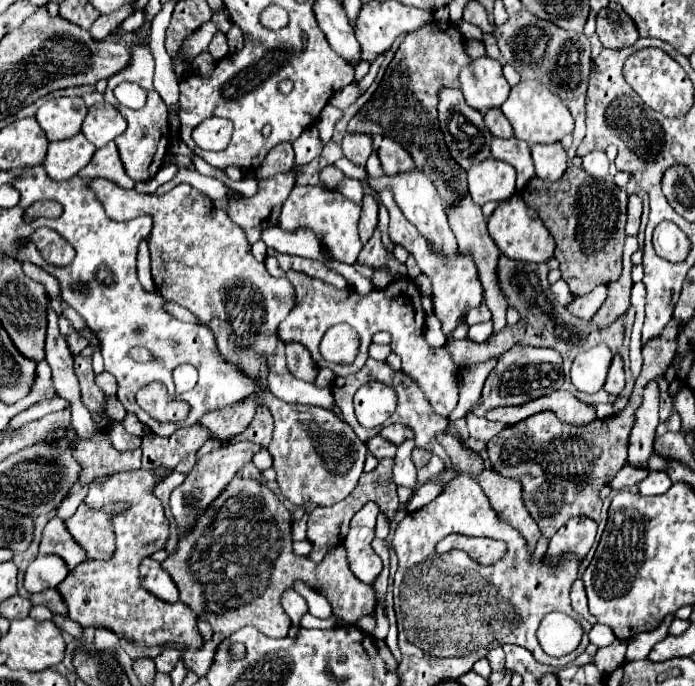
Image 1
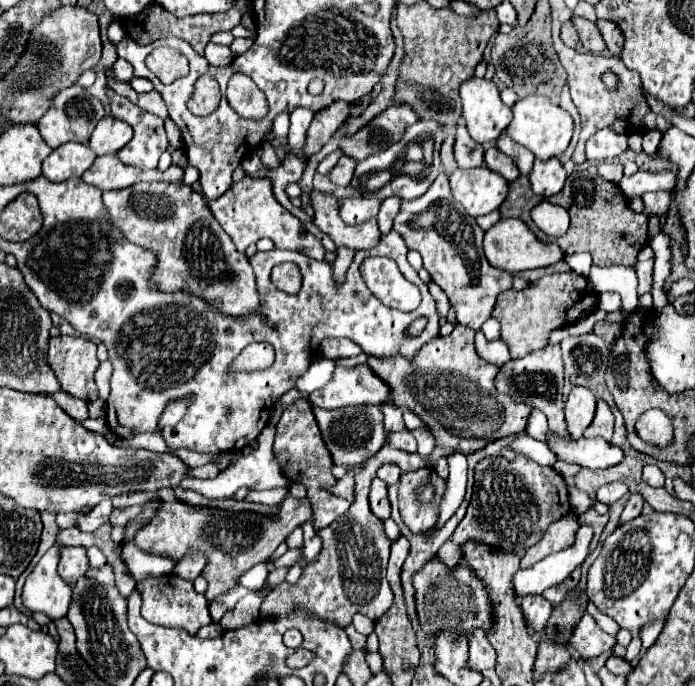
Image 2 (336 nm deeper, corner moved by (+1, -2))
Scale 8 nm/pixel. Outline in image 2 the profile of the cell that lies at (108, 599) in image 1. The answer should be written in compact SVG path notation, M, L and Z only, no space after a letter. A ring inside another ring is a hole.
M148 577L137 585L137 589L143 599L141 615L153 625L179 627L179 629L187 629L189 633L195 635L203 625L211 623L209 609L207 609L209 603L207 603L205 595L195 593L191 581L185 581L181 577Z

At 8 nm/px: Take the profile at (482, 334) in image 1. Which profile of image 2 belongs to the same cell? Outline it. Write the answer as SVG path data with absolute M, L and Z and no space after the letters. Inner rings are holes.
M495 319L485 321L483 327L481 327L481 331L483 331L483 335L487 337L487 341L495 341L495 339L499 339L499 323L497 323Z

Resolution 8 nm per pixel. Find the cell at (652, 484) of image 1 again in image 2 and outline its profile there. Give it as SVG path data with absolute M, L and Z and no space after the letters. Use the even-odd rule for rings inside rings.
M645 465L643 467L643 481L649 483L651 487L663 487L665 475L661 473L661 469L657 465Z

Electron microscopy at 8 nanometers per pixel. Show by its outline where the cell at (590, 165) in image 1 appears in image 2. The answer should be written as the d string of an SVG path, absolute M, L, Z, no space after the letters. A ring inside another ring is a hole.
M601 129L587 141L587 159L589 161L609 161L619 157L627 149L627 137L617 135L611 129Z

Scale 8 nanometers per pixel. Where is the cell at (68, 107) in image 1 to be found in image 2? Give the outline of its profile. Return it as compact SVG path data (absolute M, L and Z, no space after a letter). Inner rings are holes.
M73 85L73 87L63 89L55 97L51 109L37 121L37 129L41 131L41 137L45 139L45 143L49 147L53 147L53 149L59 147L59 145L63 145L63 143L67 143L67 141L87 143L89 137L91 137L91 133L93 133L93 129L95 129L95 125L97 125L97 121L103 115L105 115L105 109L103 109L101 101L97 97L93 97L89 91L81 89L79 85Z

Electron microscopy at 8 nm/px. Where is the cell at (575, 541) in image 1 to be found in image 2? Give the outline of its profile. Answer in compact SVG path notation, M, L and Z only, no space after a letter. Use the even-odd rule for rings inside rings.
M531 595L521 597L521 609L527 619L527 625L533 631L543 631L549 615L551 615L551 603L543 595Z

